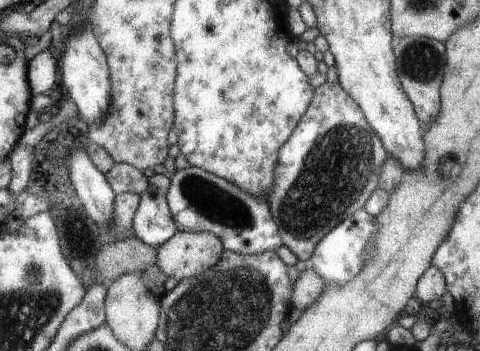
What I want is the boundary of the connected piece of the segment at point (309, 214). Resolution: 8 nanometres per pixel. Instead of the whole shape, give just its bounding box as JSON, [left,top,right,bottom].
[268,83,388,262]

